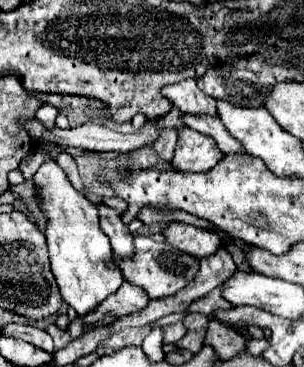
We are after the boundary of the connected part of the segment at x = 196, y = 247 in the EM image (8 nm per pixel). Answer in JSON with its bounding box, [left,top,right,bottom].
[164,222,222,258]

